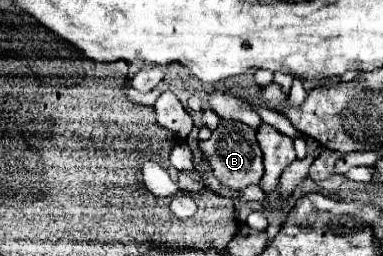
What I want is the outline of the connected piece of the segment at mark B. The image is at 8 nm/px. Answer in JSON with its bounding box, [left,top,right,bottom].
[200,120,264,190]

